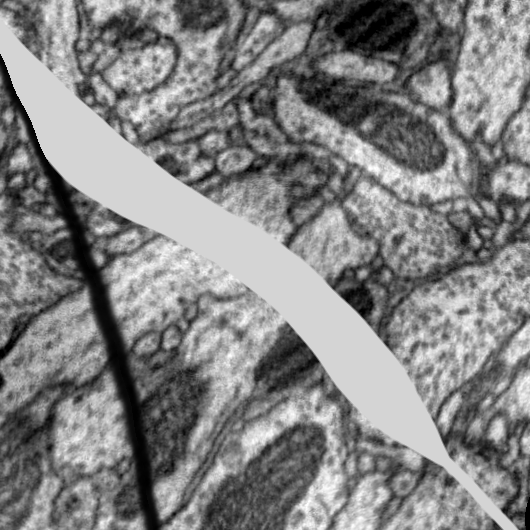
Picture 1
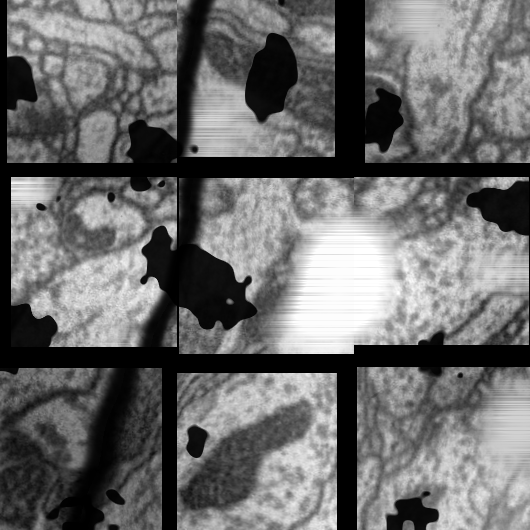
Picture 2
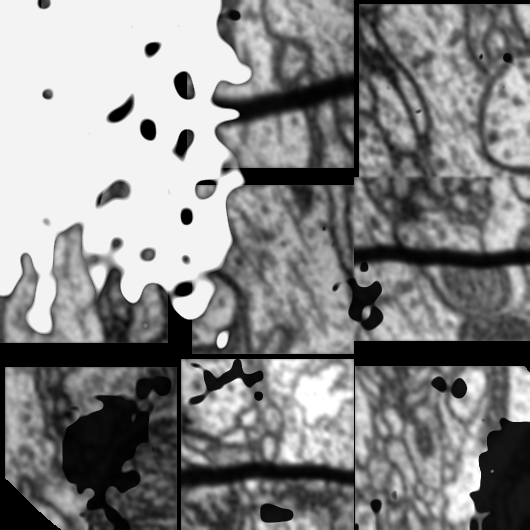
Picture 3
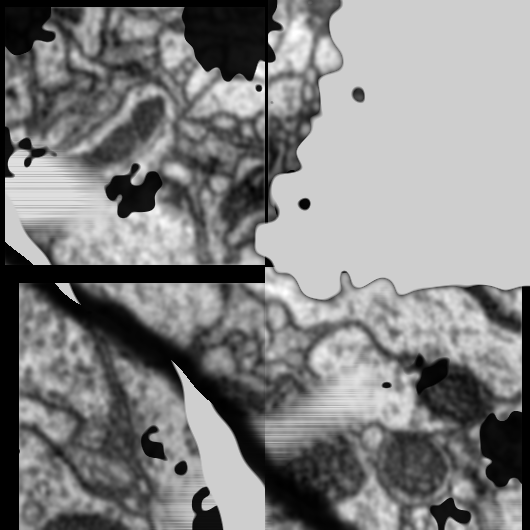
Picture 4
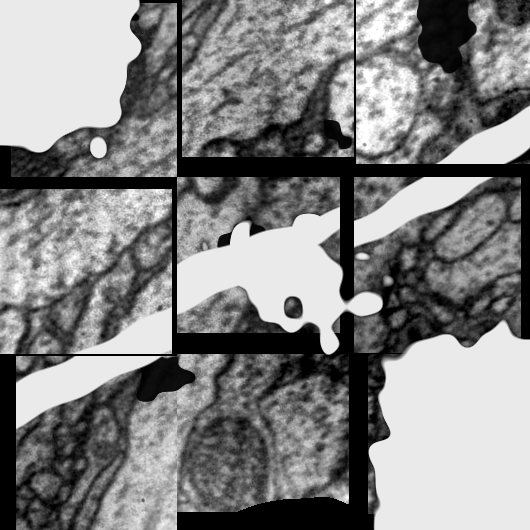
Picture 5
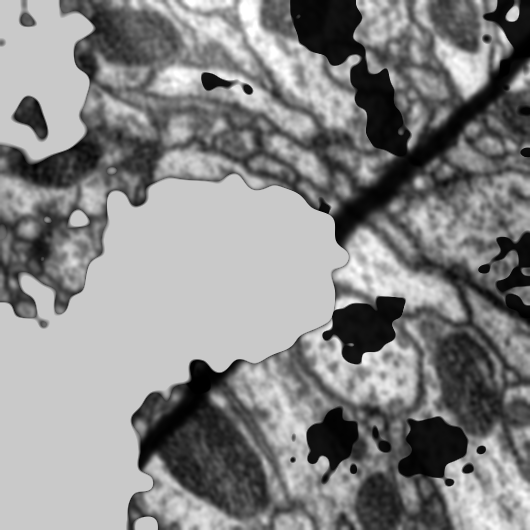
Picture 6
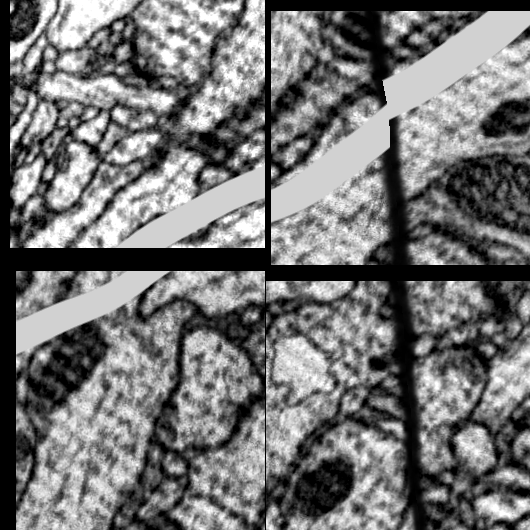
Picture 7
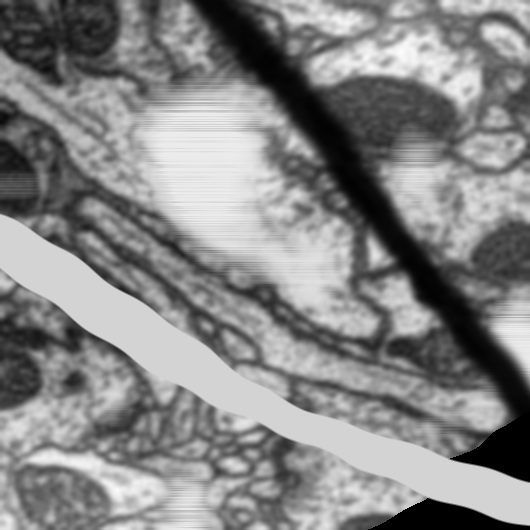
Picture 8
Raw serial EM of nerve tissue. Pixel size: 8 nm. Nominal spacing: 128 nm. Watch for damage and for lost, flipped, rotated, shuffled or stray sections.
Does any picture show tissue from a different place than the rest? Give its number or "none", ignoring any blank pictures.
none

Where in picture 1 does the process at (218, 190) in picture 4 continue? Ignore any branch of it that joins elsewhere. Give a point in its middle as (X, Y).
(234, 160)

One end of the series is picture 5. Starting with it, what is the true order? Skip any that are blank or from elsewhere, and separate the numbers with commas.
5, 3, 7, 8, 6, 1, 2, 4

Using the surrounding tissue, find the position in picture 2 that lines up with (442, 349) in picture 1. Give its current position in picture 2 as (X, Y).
(404, 332)

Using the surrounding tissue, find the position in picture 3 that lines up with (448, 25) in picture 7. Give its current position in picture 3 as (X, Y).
(114, 321)

